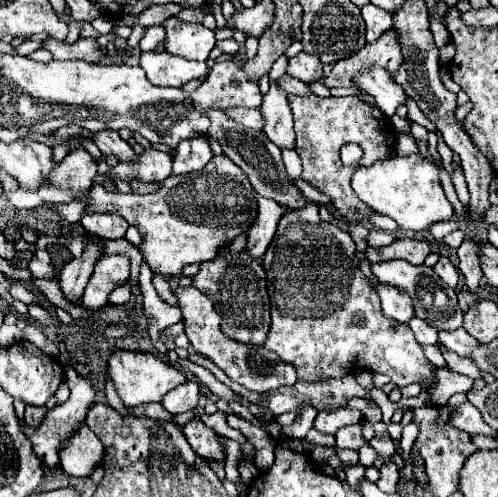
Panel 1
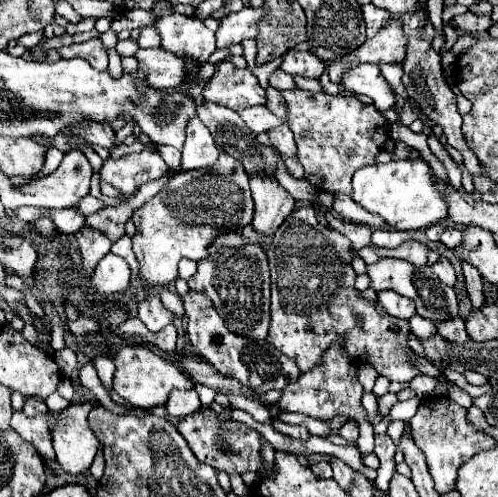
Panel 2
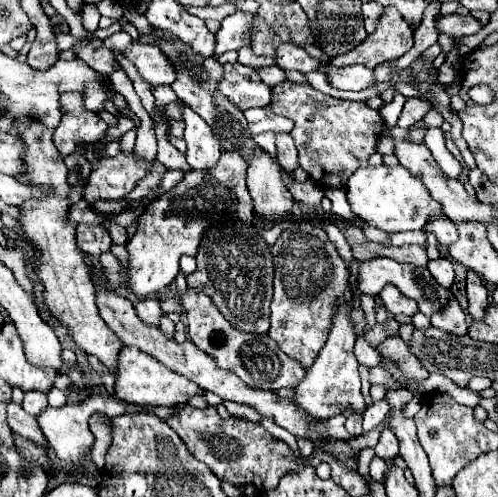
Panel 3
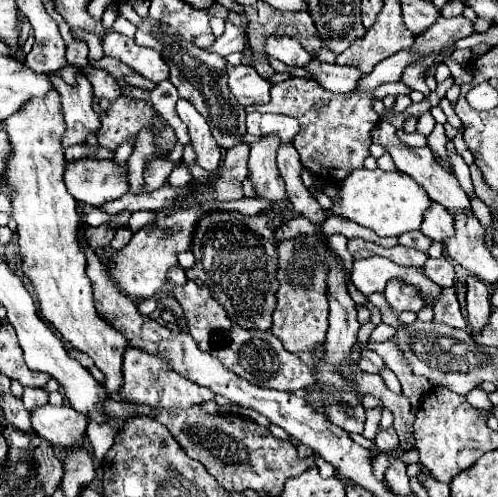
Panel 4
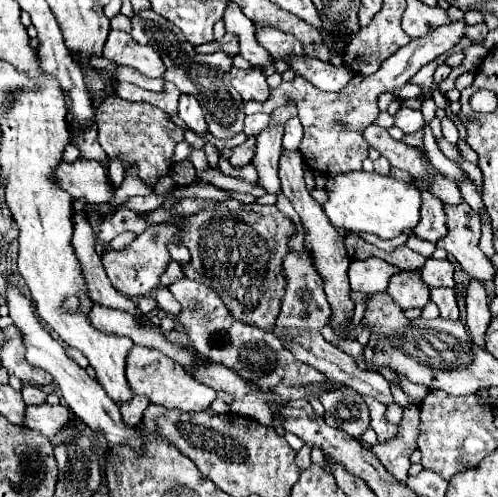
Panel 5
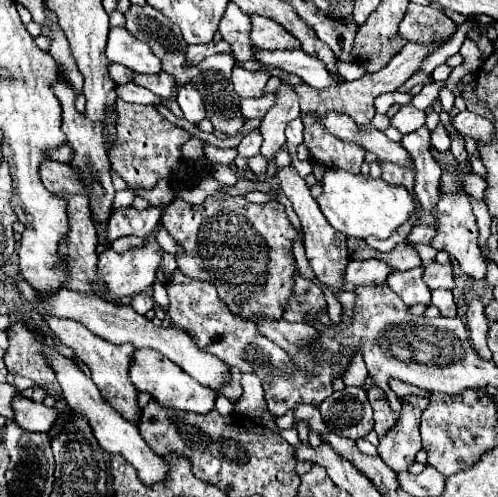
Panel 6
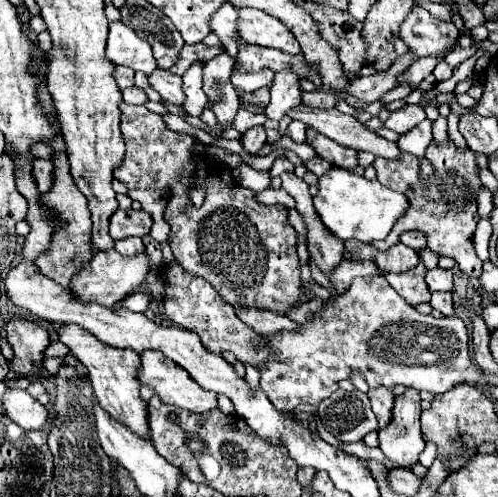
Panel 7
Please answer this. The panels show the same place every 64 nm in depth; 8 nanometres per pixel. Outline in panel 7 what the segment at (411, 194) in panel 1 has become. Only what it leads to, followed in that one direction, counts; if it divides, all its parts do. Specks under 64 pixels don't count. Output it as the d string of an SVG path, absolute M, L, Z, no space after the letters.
M332 168L324 176L320 176L318 194L312 200L318 218L322 220L322 224L328 228L332 236L340 240L354 238L368 244L374 240L384 240L392 230L394 222L408 208L408 200L400 192L382 186L378 180L370 182L364 176L358 176L342 168Z

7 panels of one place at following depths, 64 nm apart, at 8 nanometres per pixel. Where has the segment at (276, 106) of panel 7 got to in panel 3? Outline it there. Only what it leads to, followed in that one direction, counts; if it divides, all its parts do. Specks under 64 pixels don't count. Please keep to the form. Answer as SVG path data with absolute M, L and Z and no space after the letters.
M256 148L248 164L248 192L254 200L254 212L258 220L282 220L292 208L294 198L282 182L278 162L262 148Z

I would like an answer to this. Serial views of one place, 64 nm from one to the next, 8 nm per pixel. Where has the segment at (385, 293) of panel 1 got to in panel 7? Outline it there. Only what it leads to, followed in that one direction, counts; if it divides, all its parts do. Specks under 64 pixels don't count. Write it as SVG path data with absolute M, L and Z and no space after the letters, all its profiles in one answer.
M418 262L416 268L404 274L386 274L386 280L410 306L418 306L422 302L430 302L430 290L424 282L426 272L428 272L426 266Z

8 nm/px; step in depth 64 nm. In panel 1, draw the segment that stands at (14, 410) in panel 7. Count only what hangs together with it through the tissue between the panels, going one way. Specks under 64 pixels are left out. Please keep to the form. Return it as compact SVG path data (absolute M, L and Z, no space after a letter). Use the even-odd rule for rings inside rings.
M186 382L174 390L170 390L164 400L162 406L170 412L170 414L182 414L182 412L190 412L198 406L198 384L196 382ZM84 422L70 440L60 444L58 456L64 472L76 478L86 478L92 474L96 464L102 462L104 446Z

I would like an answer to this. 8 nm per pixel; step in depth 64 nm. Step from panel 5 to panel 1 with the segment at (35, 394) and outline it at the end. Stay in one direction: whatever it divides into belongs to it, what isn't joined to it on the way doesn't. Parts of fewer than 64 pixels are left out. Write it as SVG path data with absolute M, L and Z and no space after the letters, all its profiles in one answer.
M26 406L26 412L24 412L24 420L26 420L26 424L30 424L30 426L36 426L36 424L40 424L42 420L44 420L44 414L48 412L48 408L36 408L36 406Z

